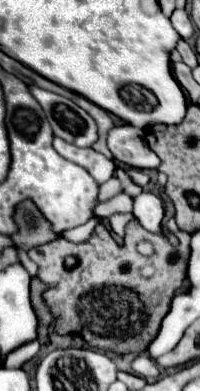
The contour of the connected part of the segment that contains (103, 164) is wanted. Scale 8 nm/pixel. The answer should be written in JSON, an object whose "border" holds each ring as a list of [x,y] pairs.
{"border":[[[54,139],[54,149],[68,161],[76,163],[86,169],[98,185],[106,183],[114,173],[114,161],[104,157],[102,153],[94,151],[91,147],[80,148],[66,143],[64,139]]]}

